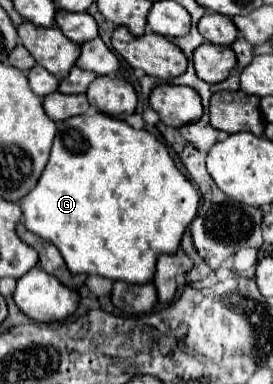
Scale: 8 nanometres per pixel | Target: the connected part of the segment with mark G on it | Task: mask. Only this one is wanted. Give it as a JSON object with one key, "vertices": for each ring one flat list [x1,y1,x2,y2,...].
{"vertices":[[97,113,93,117,71,117,63,123,63,129,59,131,59,135,53,141,53,149,51,149,51,157,47,167,43,169,43,175,39,177,39,183,35,185,35,189,31,191,31,195,27,195,27,199,23,199,23,223,25,227,35,233,41,235,43,239,51,241,63,255,67,269,77,275,77,273,87,273,87,275,99,275,99,277,107,277,111,281,125,281,125,283,133,283,133,285,143,285,147,281,153,279,155,273,155,263,157,263,157,255,161,253,175,253,179,249,181,237,185,227,195,219,199,207,199,193,197,189,185,179,185,175,175,167,167,147,163,143,159,143,155,139,155,135,147,133,145,129,137,131,133,127,129,127,125,121,119,119,111,119,103,113]]}

